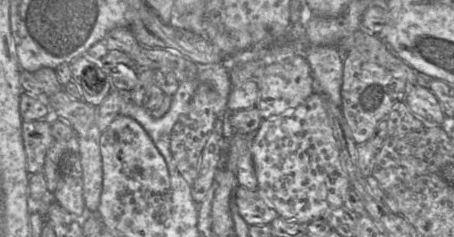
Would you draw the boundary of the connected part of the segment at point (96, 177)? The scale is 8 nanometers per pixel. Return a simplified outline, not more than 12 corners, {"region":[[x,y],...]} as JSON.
{"region":[[77,136],[87,213],[97,213],[103,184],[99,141]]}

